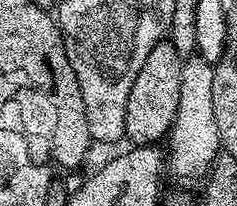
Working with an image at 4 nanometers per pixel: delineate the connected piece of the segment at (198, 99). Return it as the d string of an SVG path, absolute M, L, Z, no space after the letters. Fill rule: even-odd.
M197 56L187 57L182 64L180 80L180 108L174 117L174 127L170 129L168 143L168 166L182 178L205 175L220 153L216 112L212 112L212 76L214 67Z

